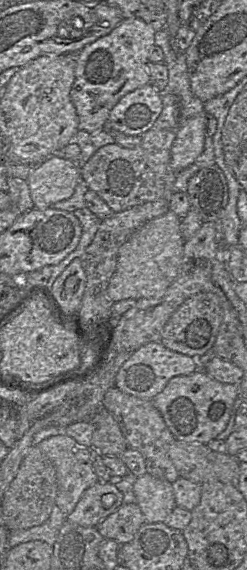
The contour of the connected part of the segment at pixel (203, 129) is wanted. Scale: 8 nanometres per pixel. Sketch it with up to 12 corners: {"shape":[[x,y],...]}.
{"shape":[[205,112],[180,120],[171,147],[175,179],[203,152]]}

